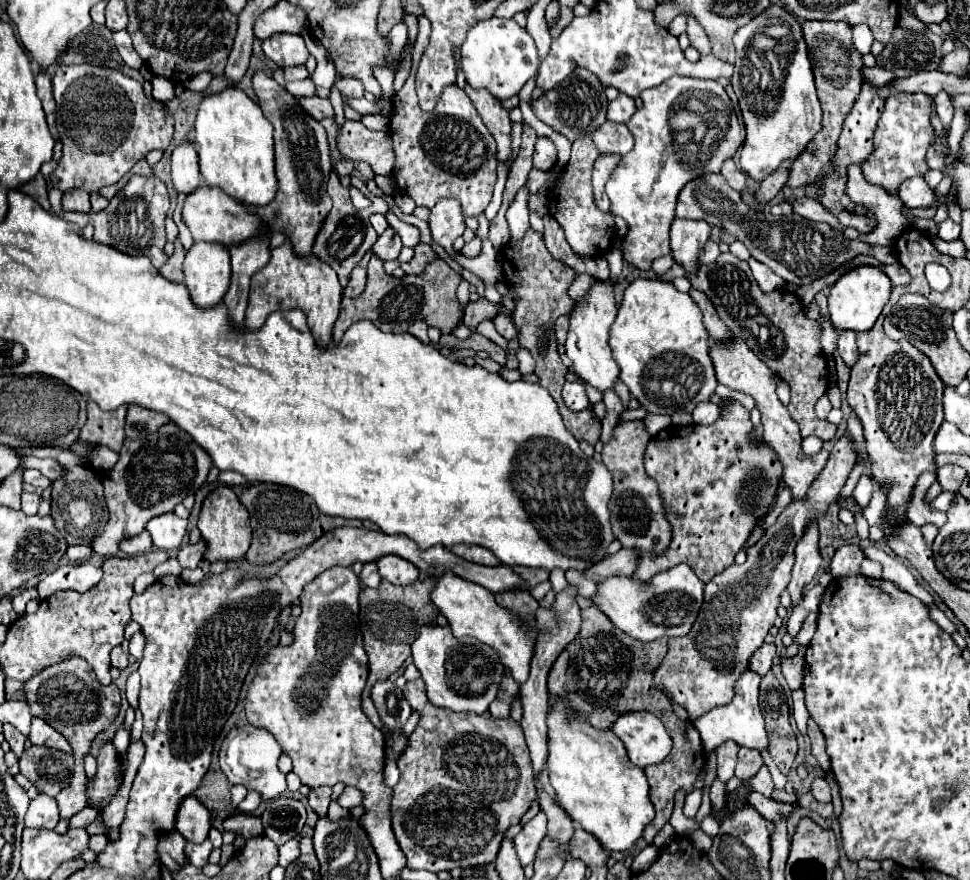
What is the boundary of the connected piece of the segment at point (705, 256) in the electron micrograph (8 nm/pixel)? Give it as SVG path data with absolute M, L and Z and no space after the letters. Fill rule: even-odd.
M708 240L706 246L704 246L704 250L702 250L700 256L698 256L698 262L700 262L700 264L712 264L712 262L716 262L718 256L720 256L718 244L712 242L712 240Z

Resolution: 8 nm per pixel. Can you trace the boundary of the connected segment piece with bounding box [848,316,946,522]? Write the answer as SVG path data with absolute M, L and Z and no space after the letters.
M884 316L876 320L874 328L858 334L860 358L850 372L848 404L864 426L874 480L892 484L886 514L888 518L902 522L906 520L906 502L916 478L926 470L936 470L932 462L932 442L944 420L942 392L946 384L930 366L926 354L906 340L890 340L882 330L882 322Z

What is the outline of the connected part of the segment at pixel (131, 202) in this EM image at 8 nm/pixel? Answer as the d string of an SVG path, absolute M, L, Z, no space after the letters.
M132 176L128 184L110 200L108 208L100 212L90 212L90 222L94 226L94 240L100 244L108 244L124 254L130 256L148 256L156 268L166 262L164 244L166 244L166 230L164 230L164 216L168 212L170 200L162 180Z

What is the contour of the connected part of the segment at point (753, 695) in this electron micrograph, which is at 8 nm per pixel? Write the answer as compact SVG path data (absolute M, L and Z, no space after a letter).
M746 670L734 686L734 700L730 704L714 708L714 710L710 710L710 714L694 720L694 726L698 724L702 744L708 752L718 748L726 740L734 740L740 746L756 748L756 750L768 748L768 734L764 730L764 718L762 718L760 706L758 706L758 684L760 684L760 676L752 670Z

